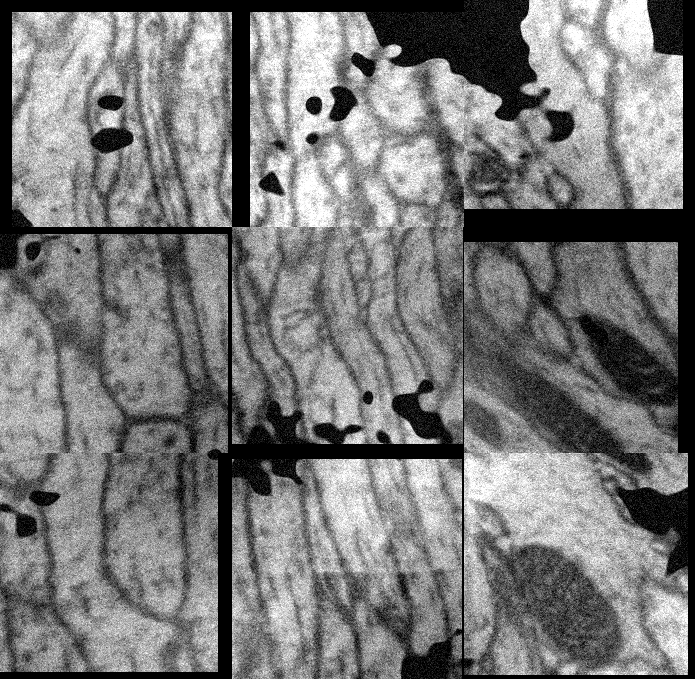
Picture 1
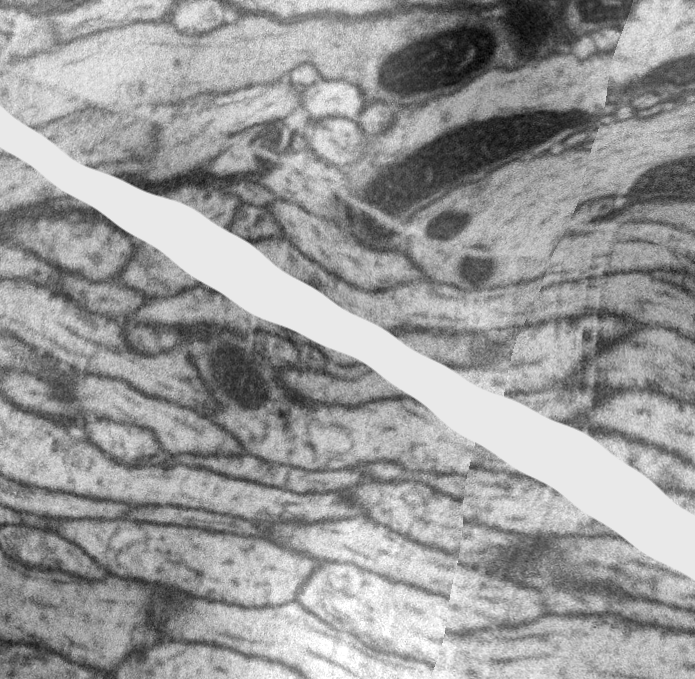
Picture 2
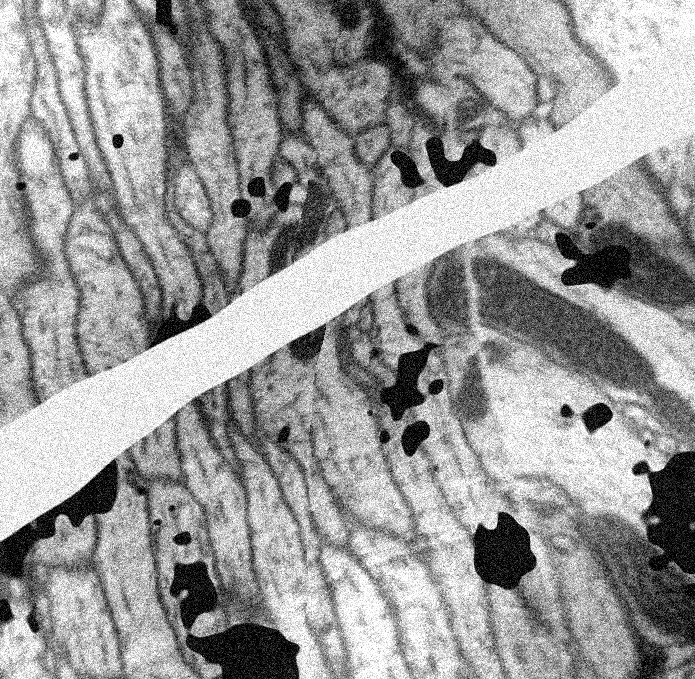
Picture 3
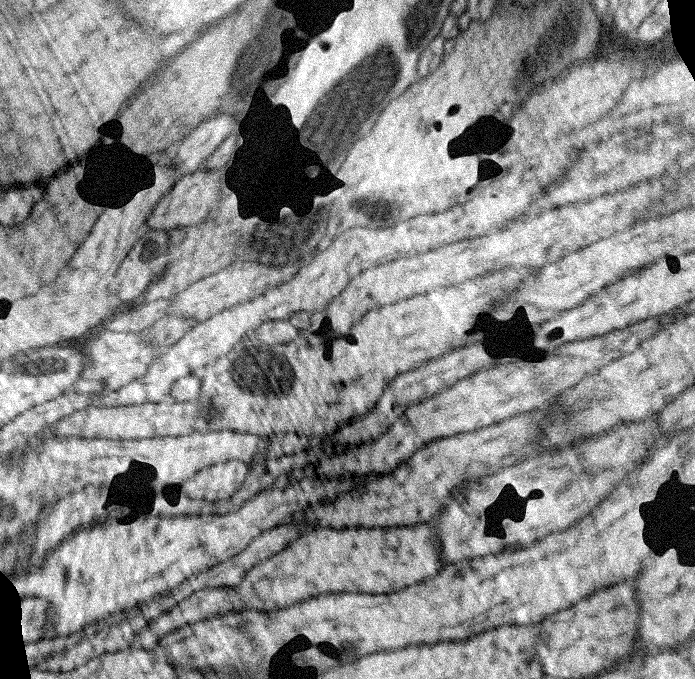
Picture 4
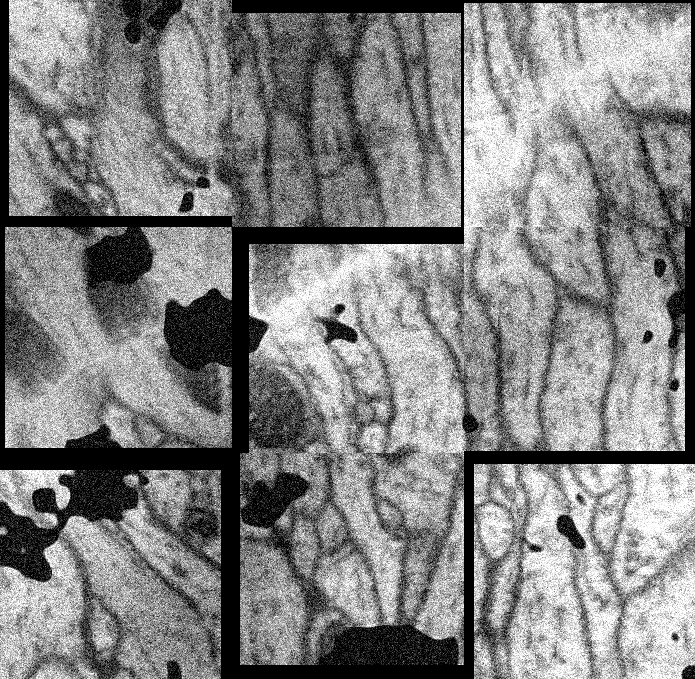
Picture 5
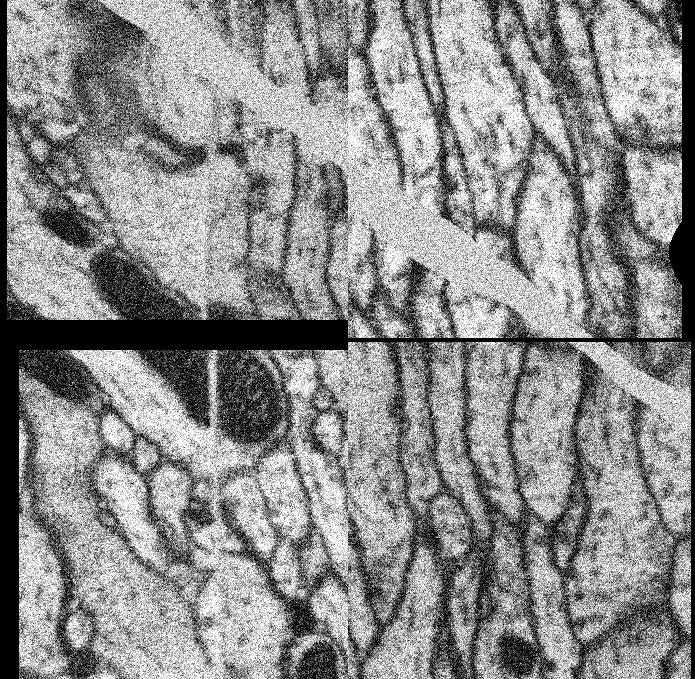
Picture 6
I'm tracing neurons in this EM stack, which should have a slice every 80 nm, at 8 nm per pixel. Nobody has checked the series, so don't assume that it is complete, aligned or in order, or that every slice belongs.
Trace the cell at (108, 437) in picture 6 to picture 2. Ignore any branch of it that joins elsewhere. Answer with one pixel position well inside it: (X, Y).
(336, 98)

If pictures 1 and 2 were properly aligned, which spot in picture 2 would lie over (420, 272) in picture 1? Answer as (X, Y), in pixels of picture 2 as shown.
(337, 241)

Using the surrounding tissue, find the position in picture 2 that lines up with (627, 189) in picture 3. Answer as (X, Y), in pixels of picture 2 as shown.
(361, 37)

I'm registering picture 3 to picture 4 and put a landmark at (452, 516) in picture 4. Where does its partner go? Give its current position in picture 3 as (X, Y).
(177, 486)

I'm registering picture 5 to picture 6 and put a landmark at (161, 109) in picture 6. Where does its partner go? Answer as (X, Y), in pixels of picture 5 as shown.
(172, 124)

